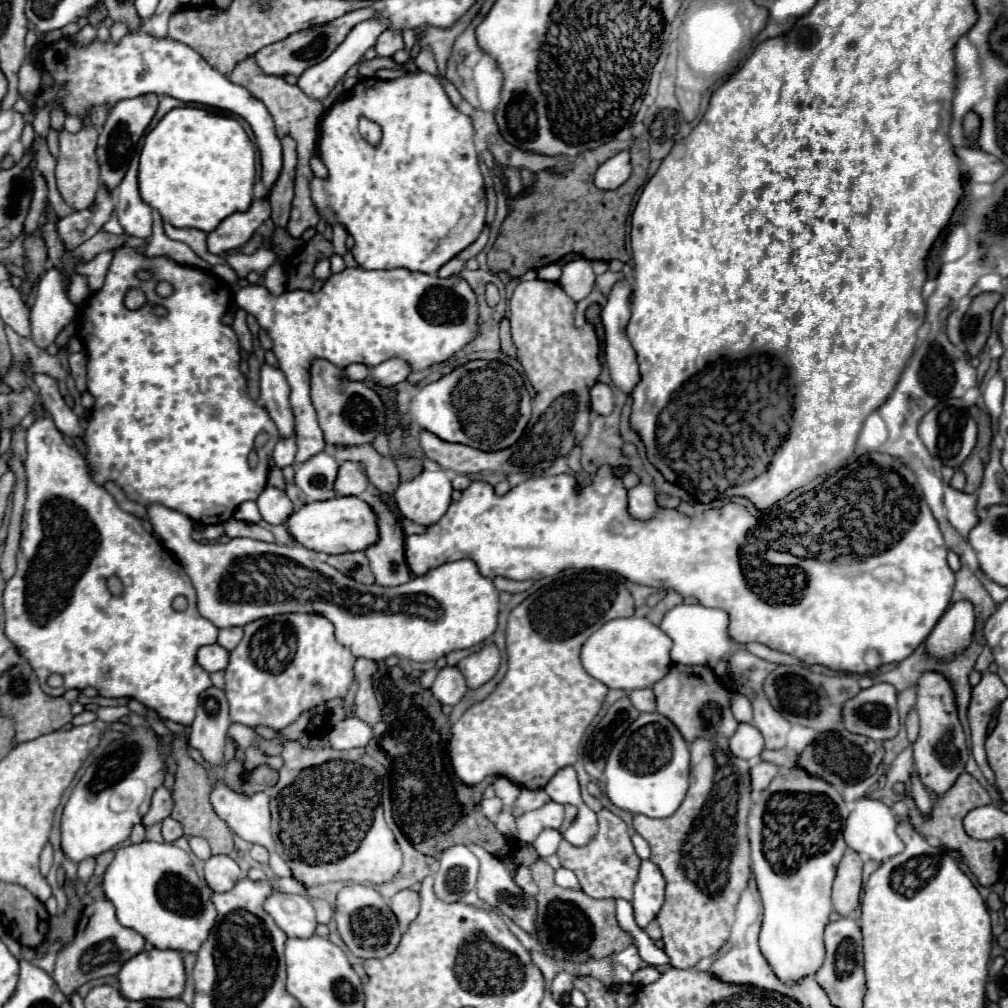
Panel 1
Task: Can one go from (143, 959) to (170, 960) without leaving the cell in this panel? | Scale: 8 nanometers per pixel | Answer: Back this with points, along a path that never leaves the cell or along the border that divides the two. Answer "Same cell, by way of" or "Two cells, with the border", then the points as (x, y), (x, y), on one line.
Same cell, by way of (154, 965), (169, 956)

